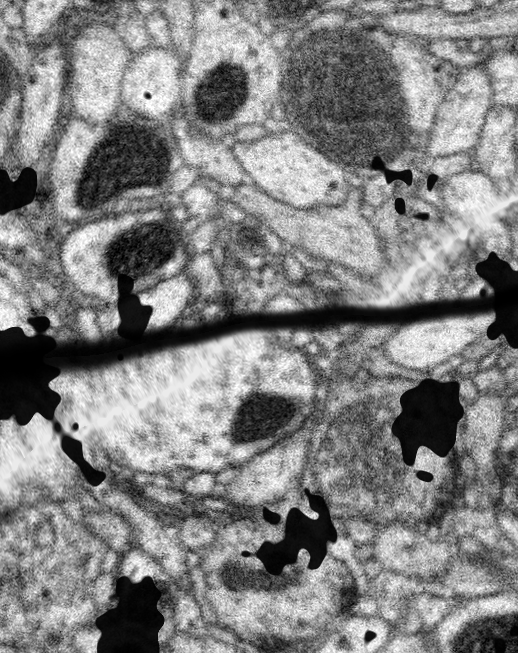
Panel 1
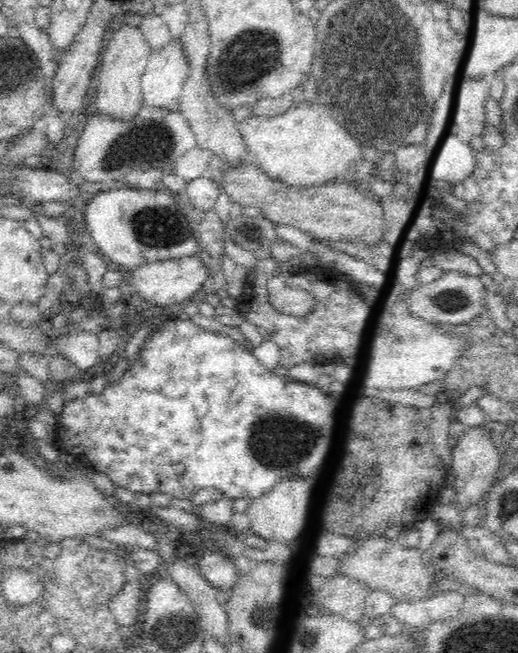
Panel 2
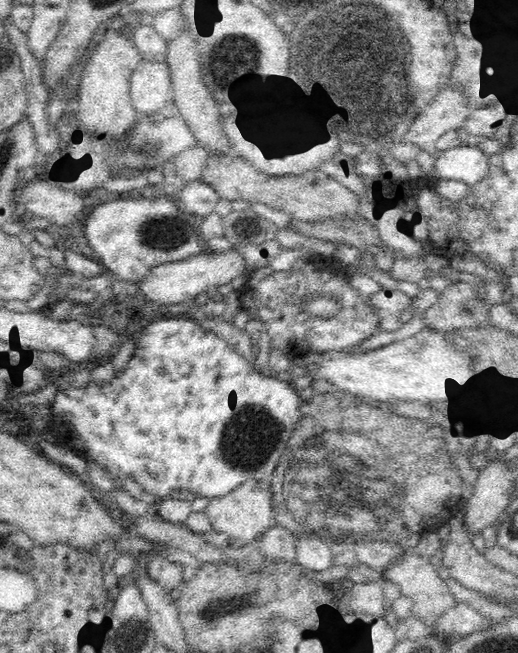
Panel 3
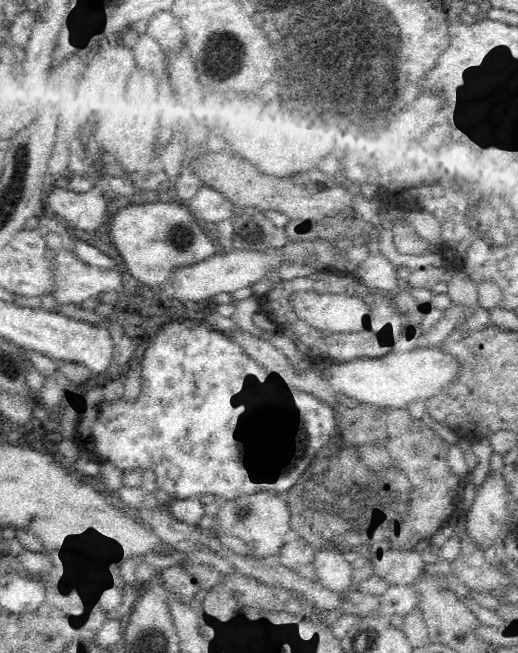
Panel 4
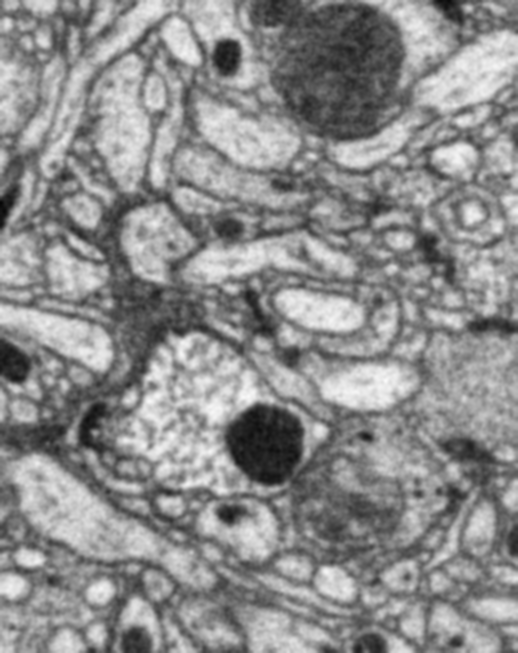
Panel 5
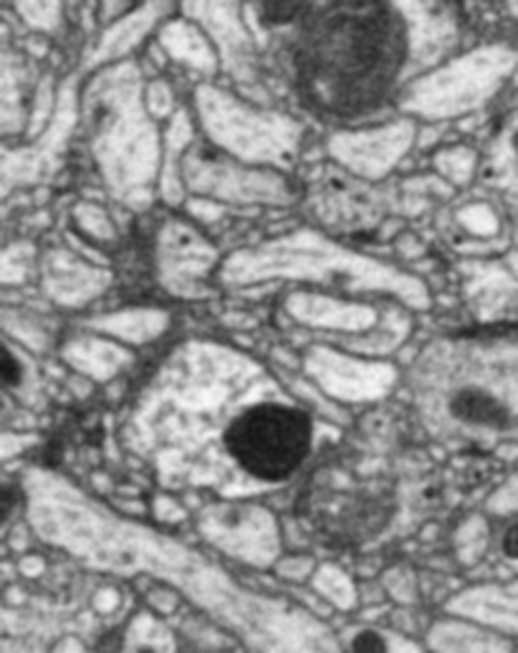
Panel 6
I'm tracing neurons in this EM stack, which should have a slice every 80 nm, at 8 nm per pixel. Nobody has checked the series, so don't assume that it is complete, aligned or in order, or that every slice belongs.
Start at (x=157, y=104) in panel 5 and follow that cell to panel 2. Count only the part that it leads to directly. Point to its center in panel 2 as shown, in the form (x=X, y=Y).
(x=167, y=71)

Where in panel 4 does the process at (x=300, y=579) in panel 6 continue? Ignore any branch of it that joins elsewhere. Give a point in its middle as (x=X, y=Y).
(x=296, y=554)

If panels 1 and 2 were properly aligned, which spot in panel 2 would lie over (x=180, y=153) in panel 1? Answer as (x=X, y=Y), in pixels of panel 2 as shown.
(x=188, y=135)

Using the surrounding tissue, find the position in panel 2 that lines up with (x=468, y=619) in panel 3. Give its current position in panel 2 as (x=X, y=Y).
(x=459, y=613)

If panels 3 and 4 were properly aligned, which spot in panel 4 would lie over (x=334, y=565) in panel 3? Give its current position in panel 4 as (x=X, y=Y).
(x=342, y=571)

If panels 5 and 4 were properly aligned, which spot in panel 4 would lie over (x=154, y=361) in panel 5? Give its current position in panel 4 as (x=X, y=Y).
(x=161, y=366)

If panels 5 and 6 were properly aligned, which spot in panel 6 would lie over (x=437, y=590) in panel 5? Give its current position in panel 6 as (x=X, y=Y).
(x=432, y=587)

